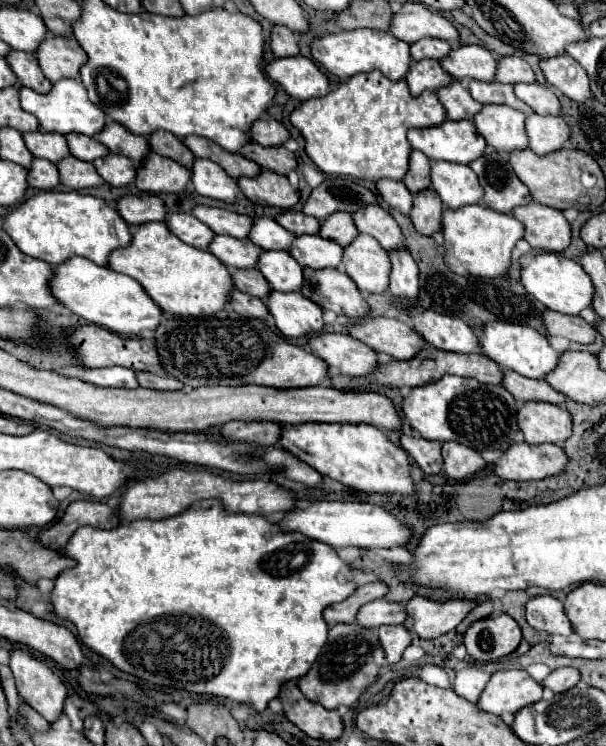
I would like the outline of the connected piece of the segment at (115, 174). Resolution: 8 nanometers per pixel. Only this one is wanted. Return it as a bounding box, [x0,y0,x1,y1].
[93,154,137,186]

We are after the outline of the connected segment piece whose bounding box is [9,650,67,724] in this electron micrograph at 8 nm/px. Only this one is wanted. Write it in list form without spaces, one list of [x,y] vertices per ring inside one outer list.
[[[25,650],[11,652],[9,668],[13,670],[21,698],[49,724],[53,724],[63,714],[67,700],[67,688],[59,676],[51,672],[43,662],[29,656]]]

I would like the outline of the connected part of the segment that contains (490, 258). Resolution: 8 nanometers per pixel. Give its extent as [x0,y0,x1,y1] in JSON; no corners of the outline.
[443,204,523,278]

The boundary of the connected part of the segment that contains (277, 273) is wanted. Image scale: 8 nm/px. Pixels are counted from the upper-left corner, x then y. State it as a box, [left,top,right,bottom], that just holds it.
[257,250,305,292]

